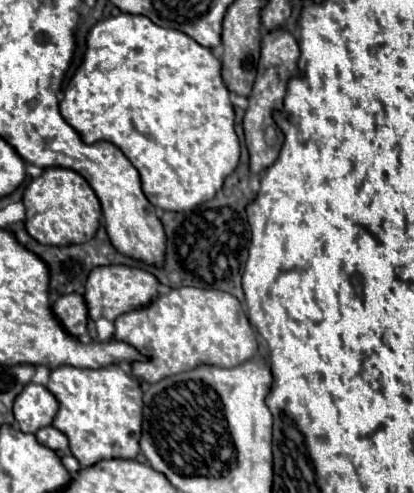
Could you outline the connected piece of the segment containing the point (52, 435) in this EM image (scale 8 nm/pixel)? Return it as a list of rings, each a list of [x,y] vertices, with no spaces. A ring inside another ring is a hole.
[[[51,425],[39,429],[39,431],[35,433],[35,437],[37,437],[37,441],[39,441],[41,445],[45,445],[45,447],[49,447],[49,449],[53,449],[53,451],[67,451],[67,449],[69,449],[67,437],[65,437],[59,429],[55,429],[55,427],[51,427]]]

